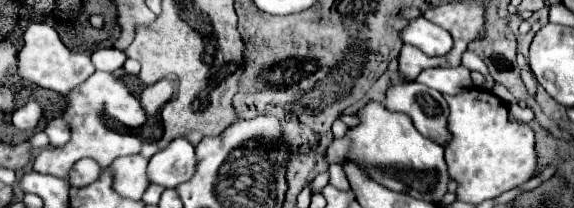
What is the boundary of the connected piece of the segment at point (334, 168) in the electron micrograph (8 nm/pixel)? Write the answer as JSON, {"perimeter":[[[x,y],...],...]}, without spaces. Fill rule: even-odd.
{"perimeter":[[[330,165],[330,185],[334,185],[340,191],[350,191],[348,179],[346,179],[346,175],[344,175],[340,165]]]}

